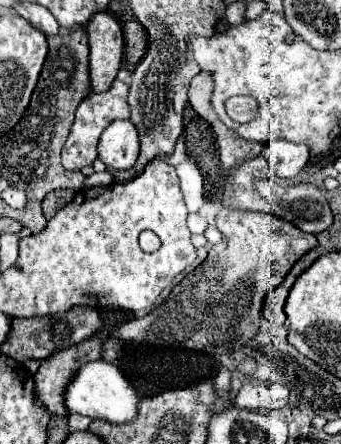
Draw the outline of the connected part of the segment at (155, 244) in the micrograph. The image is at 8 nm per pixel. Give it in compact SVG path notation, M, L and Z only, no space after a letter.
M143 231L139 237L139 243L141 243L141 249L145 249L145 251L159 249L159 237L153 231Z

